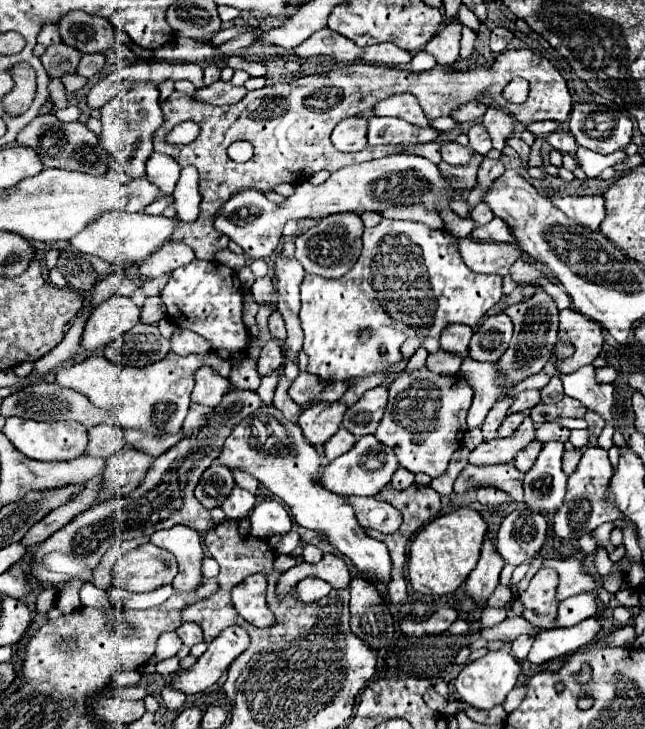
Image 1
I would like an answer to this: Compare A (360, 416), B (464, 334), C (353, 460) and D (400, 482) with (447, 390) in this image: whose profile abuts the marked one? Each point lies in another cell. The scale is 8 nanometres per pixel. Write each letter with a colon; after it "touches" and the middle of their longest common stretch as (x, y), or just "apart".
A: touches (384, 410)
B: apart
C: touches (388, 447)
D: touches (407, 470)

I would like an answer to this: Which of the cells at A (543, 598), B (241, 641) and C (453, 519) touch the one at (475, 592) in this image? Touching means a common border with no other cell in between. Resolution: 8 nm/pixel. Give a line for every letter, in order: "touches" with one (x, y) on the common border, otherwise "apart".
A: apart
B: apart
C: touches (478, 559)

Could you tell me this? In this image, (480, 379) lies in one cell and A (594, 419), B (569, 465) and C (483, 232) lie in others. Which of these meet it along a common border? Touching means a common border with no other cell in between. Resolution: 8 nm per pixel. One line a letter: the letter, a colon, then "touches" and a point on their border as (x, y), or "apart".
A: apart
B: apart
C: apart

